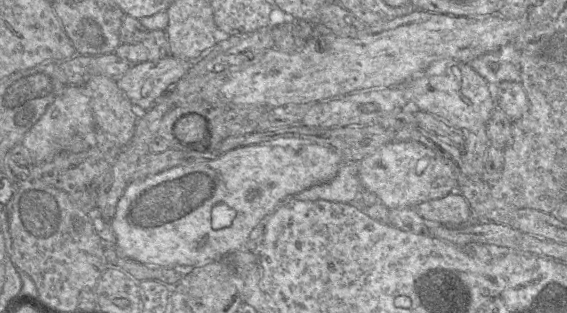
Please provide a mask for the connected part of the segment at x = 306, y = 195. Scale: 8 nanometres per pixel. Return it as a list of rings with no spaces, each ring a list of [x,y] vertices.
[[[342,164],[336,176],[330,181],[314,185],[291,198],[299,201],[326,200],[356,204],[361,189],[359,164]]]

